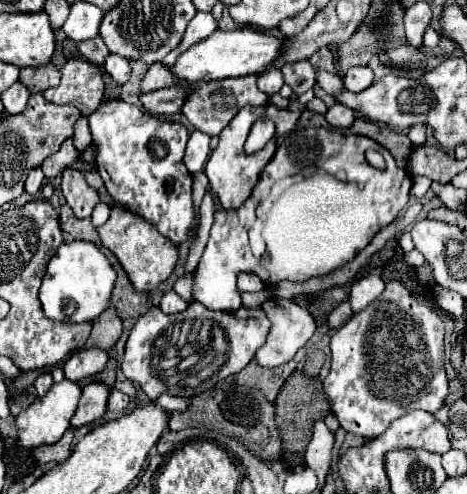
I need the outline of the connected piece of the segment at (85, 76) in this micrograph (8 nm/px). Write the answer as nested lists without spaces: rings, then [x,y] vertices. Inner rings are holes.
[[[70,59],[62,67],[60,85],[42,93],[46,101],[76,105],[82,115],[90,115],[104,97],[104,81],[98,65],[84,59]]]

